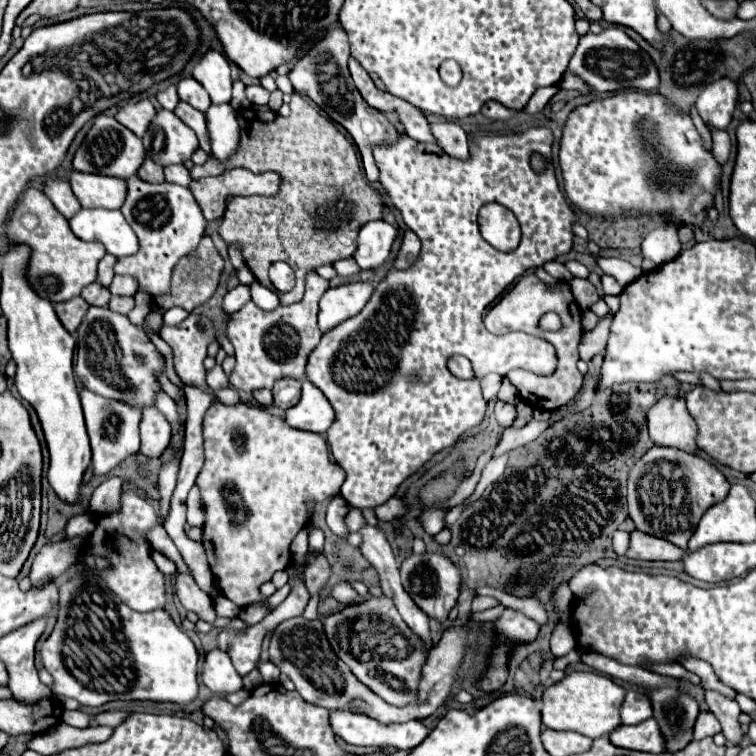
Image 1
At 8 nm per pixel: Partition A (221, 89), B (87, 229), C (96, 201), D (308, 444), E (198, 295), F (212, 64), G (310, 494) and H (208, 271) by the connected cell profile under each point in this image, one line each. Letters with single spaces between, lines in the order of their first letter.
A F
B
C
D G
E H

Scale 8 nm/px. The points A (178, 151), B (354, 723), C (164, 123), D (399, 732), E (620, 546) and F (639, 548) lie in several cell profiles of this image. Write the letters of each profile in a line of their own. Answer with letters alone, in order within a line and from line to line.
A C
B D
E
F

